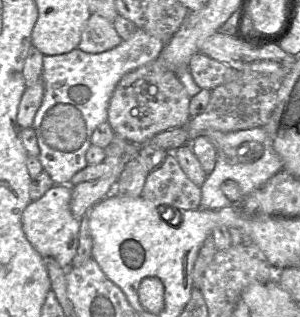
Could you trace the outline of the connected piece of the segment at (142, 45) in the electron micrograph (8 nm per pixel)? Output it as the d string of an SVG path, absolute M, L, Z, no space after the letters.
M137 28L129 39L102 53L91 54L76 48L61 55L43 56L41 79L45 91L34 117L33 129L40 148L39 159L43 170L50 175L55 185L70 185L71 178L88 165L86 153L92 145L92 134L101 123L108 121L109 102L120 79L126 73L156 60L164 45L159 39Z

